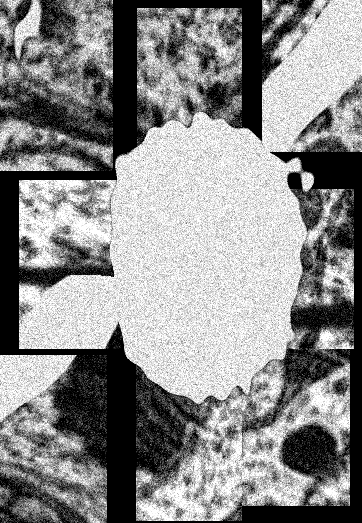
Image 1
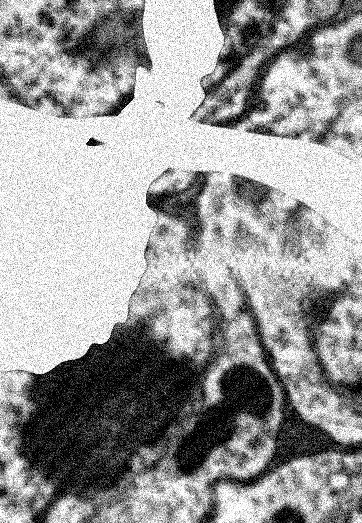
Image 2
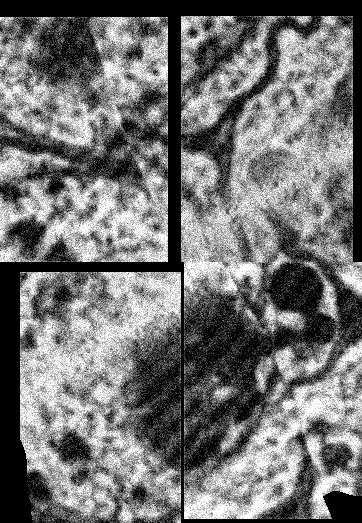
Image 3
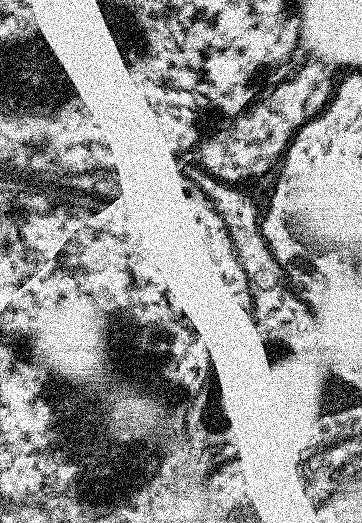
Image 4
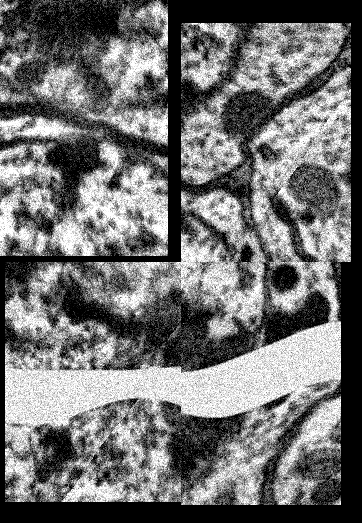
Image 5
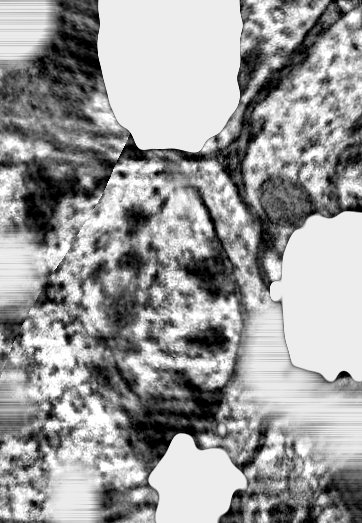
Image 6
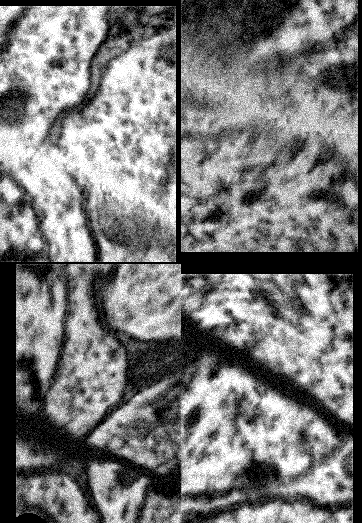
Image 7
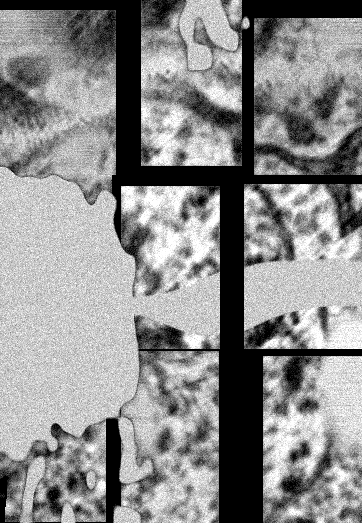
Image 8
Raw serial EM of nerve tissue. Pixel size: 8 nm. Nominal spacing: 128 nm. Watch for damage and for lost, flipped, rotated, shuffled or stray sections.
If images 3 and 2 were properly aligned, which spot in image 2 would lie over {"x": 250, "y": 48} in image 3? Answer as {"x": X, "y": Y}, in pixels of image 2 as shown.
{"x": 247, "y": 71}

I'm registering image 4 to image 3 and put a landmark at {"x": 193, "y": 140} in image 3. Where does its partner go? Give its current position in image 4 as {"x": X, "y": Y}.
{"x": 227, "y": 185}

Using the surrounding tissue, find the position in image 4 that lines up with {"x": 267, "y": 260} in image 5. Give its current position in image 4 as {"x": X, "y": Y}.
{"x": 257, "y": 293}

